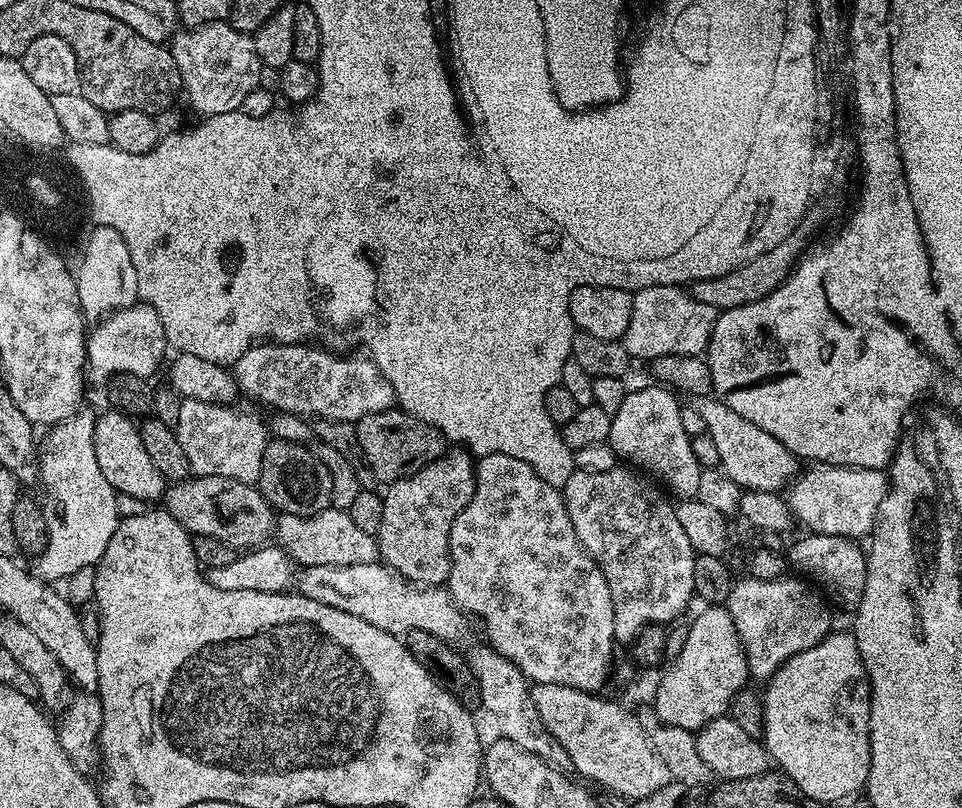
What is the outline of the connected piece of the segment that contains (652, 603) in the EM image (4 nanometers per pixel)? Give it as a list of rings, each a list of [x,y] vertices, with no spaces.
[[[617,466],[602,470],[602,474],[574,470],[562,489],[566,514],[574,526],[574,534],[602,570],[606,586],[610,586],[610,598],[614,602],[614,634],[616,644],[620,646],[631,645],[635,636],[646,626],[668,626],[679,621],[683,617],[680,615],[687,610],[688,603],[694,600],[696,590],[694,562],[697,553],[691,548],[690,541],[678,522],[673,501],[659,487],[656,489],[651,486],[656,487],[631,467]]]

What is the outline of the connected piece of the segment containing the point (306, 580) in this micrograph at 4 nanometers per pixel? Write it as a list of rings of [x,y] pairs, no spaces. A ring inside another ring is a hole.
[[[380,562],[354,566],[307,566],[301,572],[304,572],[298,576],[301,596],[314,598],[314,602],[322,602],[322,606],[334,606],[334,610],[346,610],[346,614],[354,614],[354,618],[378,626],[378,630],[386,630],[398,637],[410,630],[426,630],[426,634],[434,634],[434,638],[442,638],[453,646],[468,636],[469,617],[453,604],[447,587],[406,582],[403,576]]]

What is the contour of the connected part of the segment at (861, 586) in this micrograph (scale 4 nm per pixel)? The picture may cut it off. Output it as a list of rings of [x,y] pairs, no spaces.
[[[821,532],[804,534],[804,537],[786,552],[786,559],[797,577],[815,585],[833,605],[841,604],[848,610],[855,610],[860,605],[862,590],[866,590],[868,573],[865,549],[856,544],[859,543],[847,536],[831,536]]]

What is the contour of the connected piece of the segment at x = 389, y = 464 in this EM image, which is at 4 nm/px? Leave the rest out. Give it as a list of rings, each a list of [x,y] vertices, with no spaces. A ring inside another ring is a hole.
[[[396,406],[387,408],[384,412],[366,414],[361,420],[355,421],[354,427],[356,444],[362,450],[377,481],[391,482],[412,476],[443,456],[446,451],[446,441],[437,428]]]

